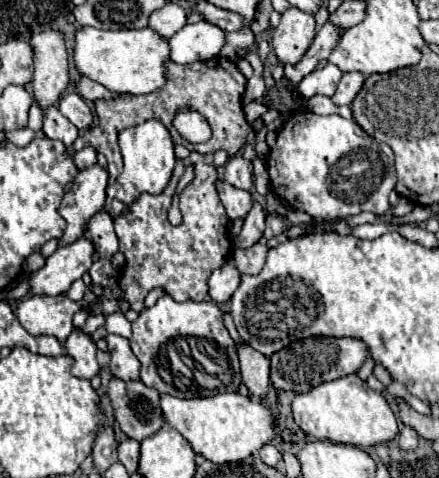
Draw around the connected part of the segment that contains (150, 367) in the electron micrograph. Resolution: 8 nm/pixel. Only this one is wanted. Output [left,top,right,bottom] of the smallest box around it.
[130,295,242,397]

